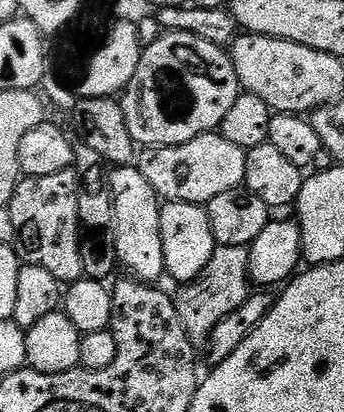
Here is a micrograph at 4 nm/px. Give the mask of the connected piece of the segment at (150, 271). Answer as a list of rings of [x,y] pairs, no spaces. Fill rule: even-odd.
[[[117,166],[108,173],[107,187],[111,193],[111,215],[117,241],[117,263],[126,268],[134,280],[157,282],[166,275],[161,233],[162,199],[147,182],[137,166]]]

